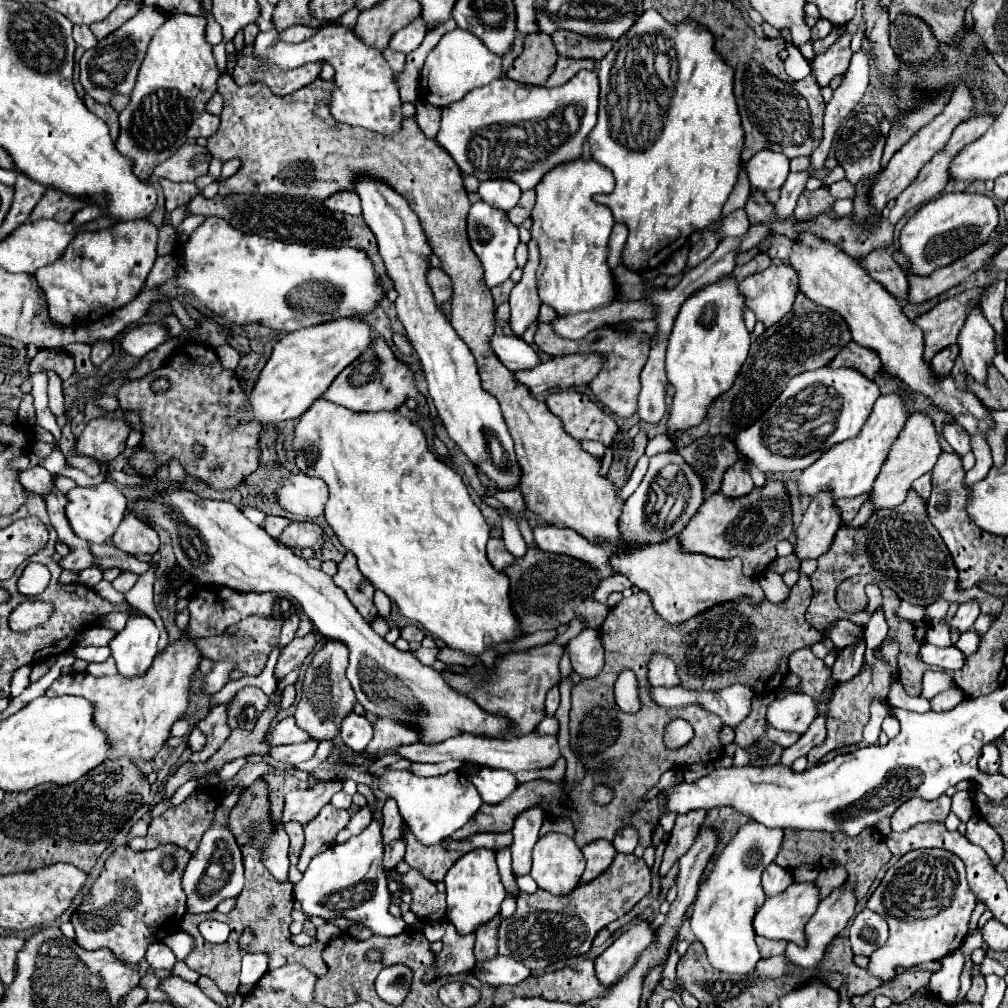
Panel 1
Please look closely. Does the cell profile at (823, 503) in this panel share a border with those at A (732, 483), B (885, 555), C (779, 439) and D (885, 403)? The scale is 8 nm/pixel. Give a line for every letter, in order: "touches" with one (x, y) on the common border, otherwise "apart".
A: apart
B: touches (831, 543)
C: apart
D: touches (829, 490)

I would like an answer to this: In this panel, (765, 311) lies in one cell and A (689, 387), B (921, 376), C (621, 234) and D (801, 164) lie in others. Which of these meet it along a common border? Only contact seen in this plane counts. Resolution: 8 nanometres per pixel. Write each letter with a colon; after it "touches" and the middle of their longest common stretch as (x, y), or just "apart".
A: touches (742, 294)
B: touches (796, 273)
C: apart
D: apart

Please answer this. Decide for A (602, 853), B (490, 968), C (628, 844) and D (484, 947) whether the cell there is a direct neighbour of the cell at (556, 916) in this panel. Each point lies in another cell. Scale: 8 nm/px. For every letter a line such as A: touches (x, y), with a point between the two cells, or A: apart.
A: touches (601, 871)
B: touches (516, 961)
C: touches (624, 852)
D: touches (497, 936)

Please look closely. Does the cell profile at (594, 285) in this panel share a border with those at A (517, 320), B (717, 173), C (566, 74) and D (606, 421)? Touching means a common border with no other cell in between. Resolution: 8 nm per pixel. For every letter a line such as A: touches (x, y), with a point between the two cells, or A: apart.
A: touches (536, 269)
B: touches (605, 192)
C: apart
D: apart

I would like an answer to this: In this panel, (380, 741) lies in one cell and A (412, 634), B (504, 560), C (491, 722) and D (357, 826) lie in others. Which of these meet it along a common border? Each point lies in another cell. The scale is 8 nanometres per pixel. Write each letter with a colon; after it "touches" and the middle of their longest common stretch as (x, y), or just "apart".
A: apart
B: apart
C: touches (401, 723)
D: apart

